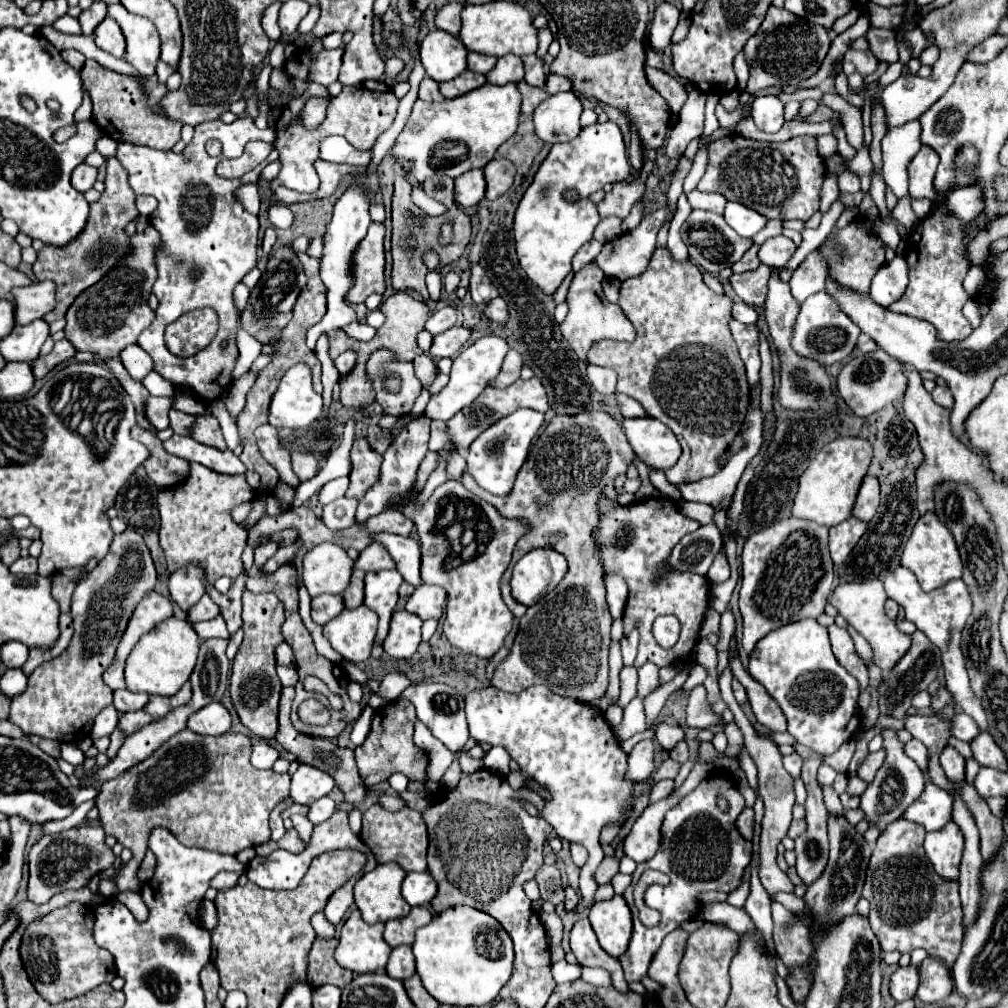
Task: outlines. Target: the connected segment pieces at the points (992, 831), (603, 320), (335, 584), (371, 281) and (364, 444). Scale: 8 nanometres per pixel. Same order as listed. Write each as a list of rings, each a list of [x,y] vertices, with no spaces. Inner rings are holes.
[[[966,782],[962,788],[962,798],[978,824],[980,852],[982,852],[984,864],[988,864],[990,860],[996,858],[996,854],[1000,852],[1000,846],[1002,846],[1002,820],[990,812],[986,800],[974,788],[970,788]]]
[[[588,262],[580,272],[576,272],[572,286],[568,290],[568,316],[566,320],[560,324],[562,336],[568,340],[568,344],[576,350],[578,358],[586,362],[586,352],[592,346],[592,342],[604,340],[604,338],[612,338],[612,340],[624,340],[624,342],[632,342],[634,340],[634,326],[630,324],[630,320],[624,316],[624,312],[620,310],[618,304],[610,304],[604,294],[602,294],[602,282],[604,272],[600,272],[600,268],[596,268],[596,262]]]
[[[324,542],[304,554],[302,582],[310,596],[342,594],[348,586],[354,562],[348,554],[330,542]]]
[[[372,224],[368,236],[362,240],[360,250],[354,258],[356,284],[348,292],[346,300],[350,304],[364,302],[370,294],[384,294],[384,224]]]
[[[356,438],[352,446],[352,472],[350,472],[350,486],[346,496],[350,498],[362,498],[366,490],[378,482],[382,456],[372,450],[366,438]]]

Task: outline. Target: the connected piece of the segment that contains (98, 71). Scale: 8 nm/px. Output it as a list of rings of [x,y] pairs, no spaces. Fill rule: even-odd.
[[[86,60],[86,66],[82,68],[82,80],[94,106],[92,118],[106,136],[114,138],[116,142],[130,142],[156,150],[172,150],[172,146],[180,140],[182,124],[168,120],[160,108],[160,100],[168,94],[168,86],[162,84],[156,74],[148,78],[128,76],[122,72],[112,72],[94,60]]]

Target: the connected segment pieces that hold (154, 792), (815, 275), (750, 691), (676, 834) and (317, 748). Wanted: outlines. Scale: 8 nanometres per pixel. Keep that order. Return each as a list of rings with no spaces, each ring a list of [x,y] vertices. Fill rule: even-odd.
[[[184,728],[168,742],[164,742],[150,758],[126,770],[118,778],[102,784],[96,796],[102,828],[106,830],[106,834],[114,836],[124,848],[132,850],[132,860],[122,870],[118,870],[116,878],[112,878],[120,892],[140,890],[136,870],[146,852],[148,834],[156,826],[168,828],[184,846],[200,846],[222,854],[238,854],[248,846],[258,846],[270,840],[268,816],[276,804],[290,796],[290,776],[278,774],[274,770],[254,768],[250,764],[250,752],[252,742],[246,734],[226,732],[224,736],[202,736]]]
[[[826,242],[826,244],[820,244],[816,250],[812,250],[804,262],[794,270],[792,274],[792,280],[790,280],[790,290],[792,290],[792,296],[798,300],[798,302],[804,302],[808,296],[820,292],[826,288],[826,276],[828,276],[828,260],[824,256],[824,248],[822,246],[834,246],[832,242]]]
[[[736,656],[732,660],[732,672],[734,678],[746,688],[752,712],[760,724],[764,724],[770,732],[784,732],[788,728],[788,722],[784,720],[784,712],[780,712],[780,706],[766,694],[766,690],[742,668],[740,658]]]
[[[716,770],[708,778],[704,778],[690,794],[686,794],[678,806],[674,806],[662,824],[662,844],[656,856],[648,862],[638,864],[636,872],[632,874],[634,880],[622,894],[626,904],[632,910],[634,930],[628,944],[628,950],[624,956],[620,956],[620,964],[624,968],[624,976],[628,984],[640,982],[648,974],[648,964],[656,950],[660,948],[666,934],[670,934],[674,928],[678,928],[684,920],[690,920],[698,916],[698,894],[708,890],[724,890],[730,892],[740,884],[740,878],[744,874],[744,868],[748,866],[752,858],[752,842],[744,840],[740,832],[736,830],[736,818],[744,810],[744,798],[736,788],[734,776],[728,770]],[[718,798],[726,798],[728,810],[722,812],[718,808]],[[648,868],[662,870],[666,876],[670,876],[670,884],[666,888],[648,888],[646,890],[646,904],[650,908],[656,908],[662,918],[656,926],[646,928],[638,920],[638,910],[634,906],[632,888],[636,886],[640,874]]]
[[[282,688],[282,698],[280,698],[280,728],[278,728],[278,734],[276,734],[278,744],[284,750],[296,754],[300,762],[328,772],[336,780],[336,786],[344,792],[344,800],[350,802],[350,804],[360,804],[368,796],[368,788],[364,788],[364,782],[360,780],[360,774],[358,774],[358,768],[356,768],[356,762],[354,762],[354,750],[338,748],[328,738],[316,738],[316,736],[304,736],[304,734],[300,734],[292,726],[292,722],[290,722],[292,696],[294,696],[294,688]]]

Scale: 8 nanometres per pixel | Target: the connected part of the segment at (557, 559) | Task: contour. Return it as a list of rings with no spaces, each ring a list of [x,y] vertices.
[[[534,548],[520,558],[512,574],[512,596],[532,606],[542,594],[552,592],[568,572],[566,558],[550,548]]]

